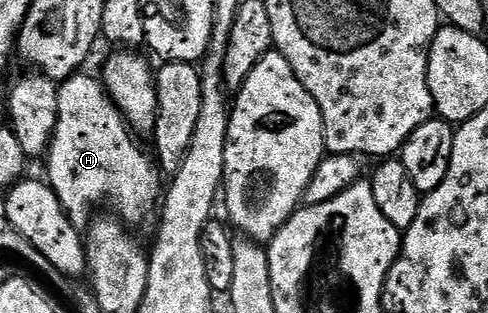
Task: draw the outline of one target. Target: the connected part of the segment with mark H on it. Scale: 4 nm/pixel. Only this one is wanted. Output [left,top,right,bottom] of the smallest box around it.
[45,74,163,230]

